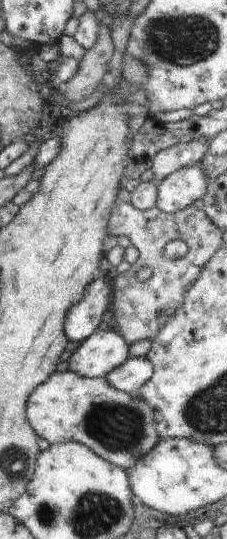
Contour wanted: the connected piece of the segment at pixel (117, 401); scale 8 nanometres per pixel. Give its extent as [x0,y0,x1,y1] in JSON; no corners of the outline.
[26,370,161,470]

